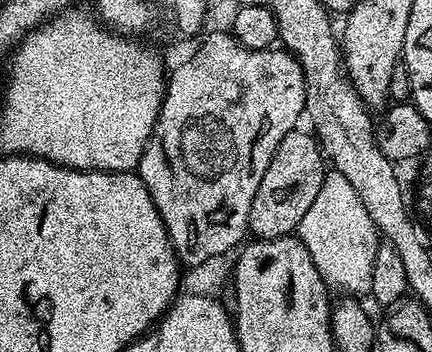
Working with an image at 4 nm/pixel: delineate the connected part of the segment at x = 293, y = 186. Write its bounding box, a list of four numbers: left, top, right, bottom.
[248,130,326,240]

